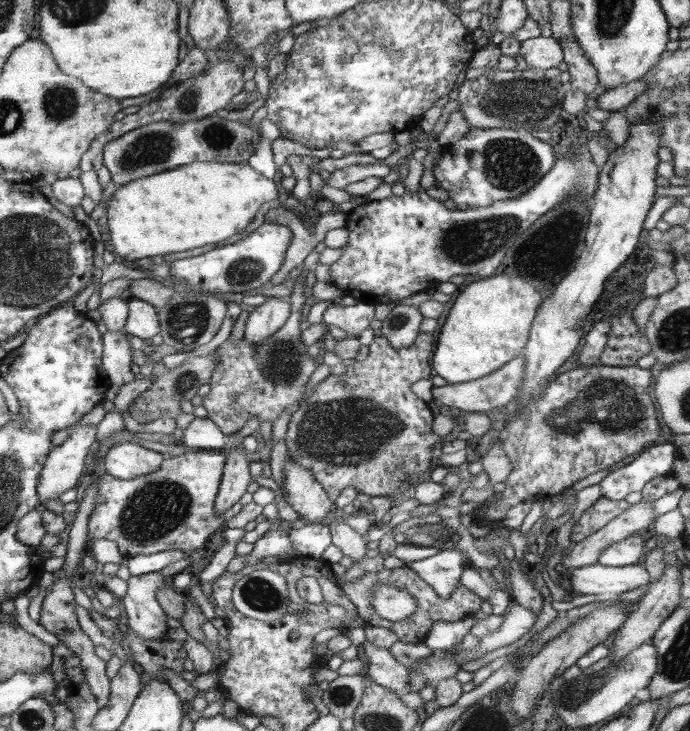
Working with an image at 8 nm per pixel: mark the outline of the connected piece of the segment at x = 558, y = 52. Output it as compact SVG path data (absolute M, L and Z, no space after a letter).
M538 35L521 42L519 53L532 68L546 70L556 68L564 61L563 46L554 37Z

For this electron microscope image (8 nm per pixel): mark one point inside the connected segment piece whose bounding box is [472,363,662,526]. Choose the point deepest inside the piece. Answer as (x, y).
(588, 418)

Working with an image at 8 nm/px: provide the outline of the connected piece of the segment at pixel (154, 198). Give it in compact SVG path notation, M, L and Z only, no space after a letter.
M192 162L179 166L180 170L168 170L151 177L140 177L135 181L118 185L109 200L106 214L114 254L122 260L136 261L140 258L167 255L168 252L184 252L206 244L218 244L234 234L244 234L256 218L260 208L280 198L278 179L266 178L247 162Z

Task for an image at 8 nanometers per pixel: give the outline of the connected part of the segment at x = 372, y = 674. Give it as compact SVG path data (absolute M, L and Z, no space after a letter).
M366 639L360 645L360 653L365 661L364 675L369 682L384 686L396 693L408 693L410 672L388 649L374 646Z

